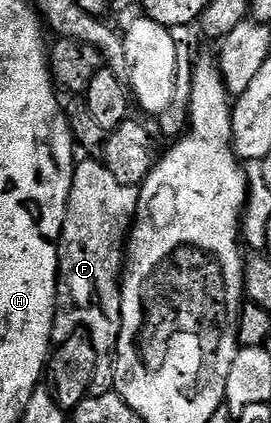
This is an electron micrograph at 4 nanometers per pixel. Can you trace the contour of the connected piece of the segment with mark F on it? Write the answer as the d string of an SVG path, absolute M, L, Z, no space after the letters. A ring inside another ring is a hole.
M82 159L74 165L72 190L58 239L58 303L54 309L54 340L63 342L78 329L89 333L98 355L89 395L99 396L114 391L114 358L122 329L124 253L138 214L139 189L118 182L101 159Z

